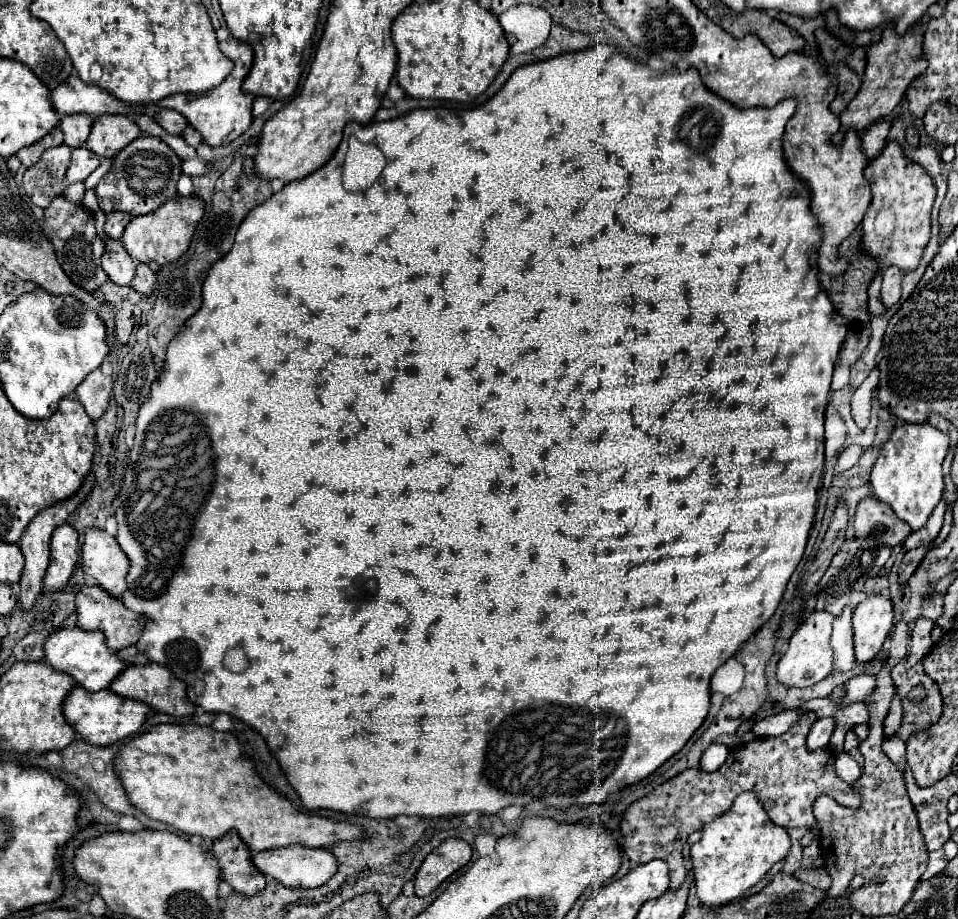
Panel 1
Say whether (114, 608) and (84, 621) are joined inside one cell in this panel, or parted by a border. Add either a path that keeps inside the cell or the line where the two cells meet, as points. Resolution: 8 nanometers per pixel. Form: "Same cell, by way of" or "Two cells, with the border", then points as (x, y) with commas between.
Same cell, by way of (99, 614)

